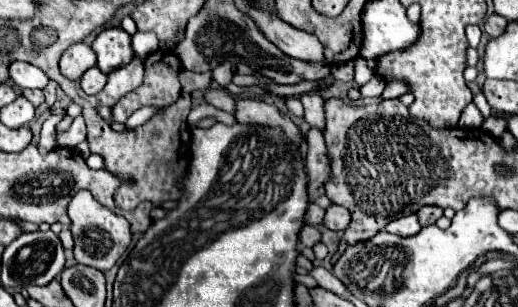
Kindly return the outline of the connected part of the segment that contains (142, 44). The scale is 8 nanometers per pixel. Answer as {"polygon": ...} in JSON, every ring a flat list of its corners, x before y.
{"polygon":[[139,31,131,37,131,47,133,47,133,53,135,53,137,59,145,59,149,53,159,49,157,45,159,45,159,41,153,33,141,33]]}

